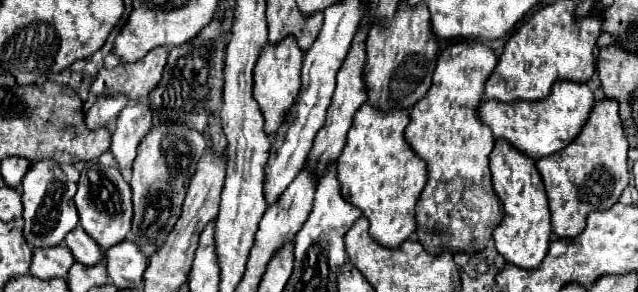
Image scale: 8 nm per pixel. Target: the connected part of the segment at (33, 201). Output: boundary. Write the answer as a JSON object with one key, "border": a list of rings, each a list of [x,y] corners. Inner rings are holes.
{"border":[[[52,159],[32,163],[30,171],[22,179],[22,203],[24,203],[24,237],[30,247],[56,247],[64,241],[66,233],[78,225],[78,211],[74,205],[76,183],[68,181],[60,165]]]}

